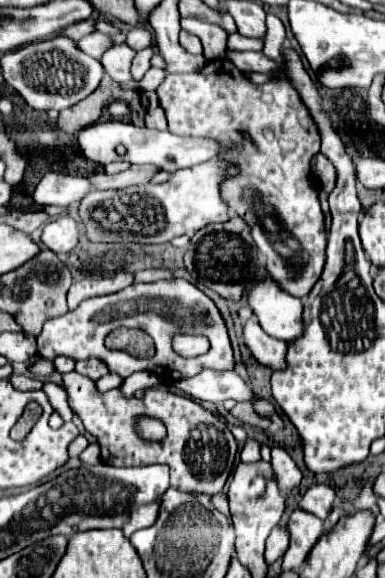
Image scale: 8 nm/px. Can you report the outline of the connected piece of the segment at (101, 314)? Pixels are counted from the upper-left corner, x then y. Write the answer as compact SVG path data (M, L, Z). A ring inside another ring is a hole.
M175 278L175 280L159 280L151 284L131 284L121 292L97 296L83 300L75 310L59 318L51 318L43 324L41 334L37 336L37 350L45 360L55 360L57 356L67 356L73 360L97 358L103 360L109 372L115 372L123 378L133 372L149 370L157 374L161 380L183 380L199 374L203 368L211 370L233 370L233 350L227 336L225 322L219 316L215 304L191 282ZM117 328L141 328L155 340L155 356L153 360L125 360L115 358L109 348L105 348L105 336ZM175 332L203 332L211 340L211 350L197 358L181 358L171 348L171 336Z

